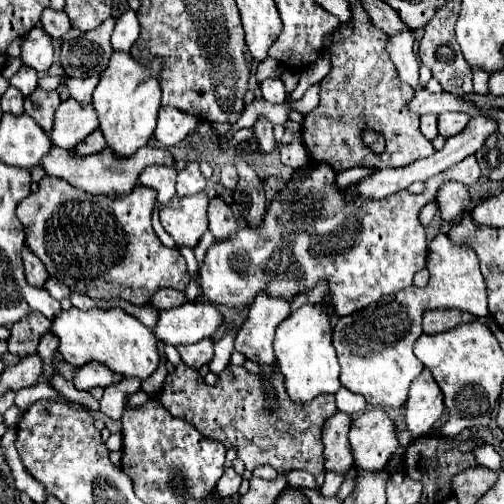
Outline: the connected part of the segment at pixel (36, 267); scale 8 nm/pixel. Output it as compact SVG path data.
M30 250L22 252L22 260L24 260L26 282L30 286L44 288L44 282L48 280L48 274L46 274L46 268L42 266L42 262L38 262L38 258L34 258L34 254L30 254Z

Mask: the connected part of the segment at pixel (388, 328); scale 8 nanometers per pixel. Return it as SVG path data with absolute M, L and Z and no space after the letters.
M438 234L428 246L426 268L430 273L428 286L410 286L406 290L382 296L378 302L338 318L334 326L332 344L342 368L340 382L350 392L364 396L364 400L372 406L400 408L406 404L408 388L424 368L414 356L412 346L422 334L422 316L426 310L456 308L478 318L488 316L486 284L474 250L468 246L454 246L446 234Z

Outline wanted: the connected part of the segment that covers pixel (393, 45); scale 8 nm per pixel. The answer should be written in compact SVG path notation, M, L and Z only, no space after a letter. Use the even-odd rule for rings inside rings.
M404 30L404 32L388 36L386 52L390 54L402 82L410 84L414 90L420 90L420 84L418 84L418 60L414 56L412 44L414 44L412 32Z

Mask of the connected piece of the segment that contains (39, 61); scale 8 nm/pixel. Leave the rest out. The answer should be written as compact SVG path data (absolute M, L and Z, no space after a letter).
M40 26L32 28L20 46L22 64L34 68L36 72L46 72L52 66L52 58L54 58L54 50L50 38L42 34Z

